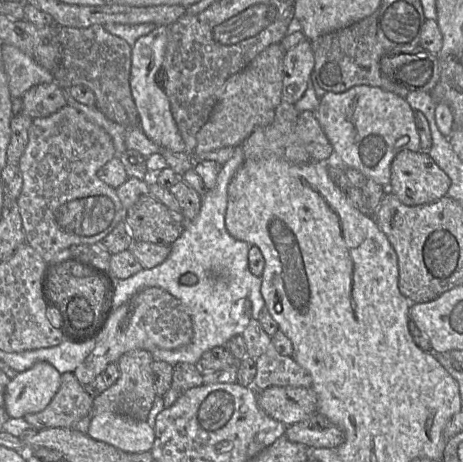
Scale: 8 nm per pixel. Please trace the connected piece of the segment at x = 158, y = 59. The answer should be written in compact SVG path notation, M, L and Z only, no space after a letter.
M156 27L149 34L139 37L132 46L130 89L139 115L139 125L145 136L159 147L185 152L185 143L172 116L170 102L159 84L168 41L168 27Z

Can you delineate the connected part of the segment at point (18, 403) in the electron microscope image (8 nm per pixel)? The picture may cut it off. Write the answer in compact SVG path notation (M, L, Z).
M41 361L18 373L6 386L4 402L9 418L44 410L57 393L61 374L48 362Z

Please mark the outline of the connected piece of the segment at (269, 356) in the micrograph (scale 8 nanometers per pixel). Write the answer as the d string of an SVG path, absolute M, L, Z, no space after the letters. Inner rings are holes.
M272 343L267 351L256 359L256 369L252 386L256 391L263 391L271 386L312 386L311 375L292 356L279 354Z

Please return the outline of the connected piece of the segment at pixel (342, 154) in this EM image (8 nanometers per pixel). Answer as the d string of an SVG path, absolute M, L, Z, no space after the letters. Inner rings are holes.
M357 85L335 93L327 91L315 111L316 118L332 145L334 161L354 168L385 189L391 176L391 162L402 150L420 151L414 110L402 97L382 88Z

